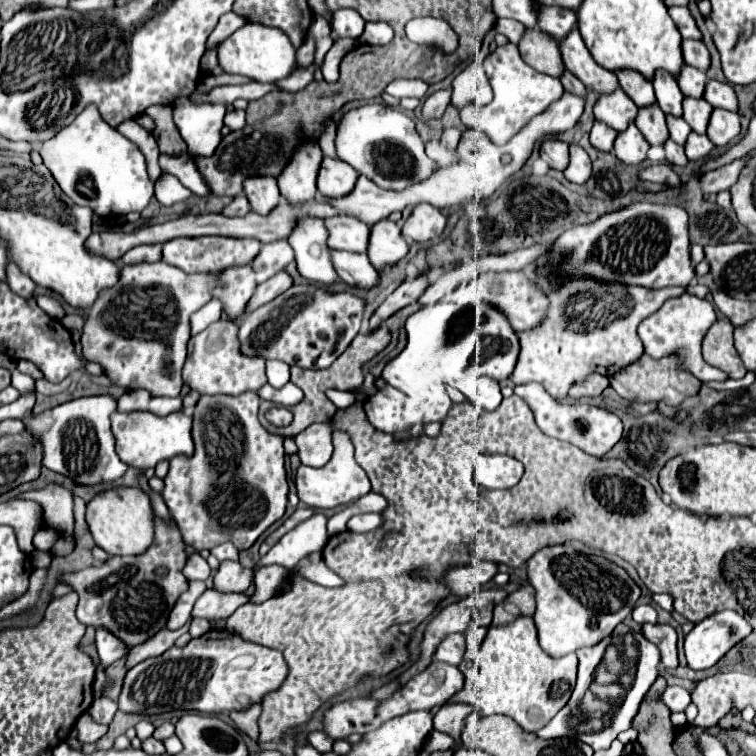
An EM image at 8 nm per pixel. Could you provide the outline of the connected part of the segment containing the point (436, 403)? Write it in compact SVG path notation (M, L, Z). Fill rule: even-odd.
M454 302L422 306L416 316L406 320L406 332L406 348L382 370L382 378L388 386L364 402L368 422L388 434L406 430L412 424L426 424L416 422L416 414L430 414L430 422L442 422L452 406L442 384L448 384L448 374L454 372L454 368L504 380L512 374L520 350L518 338L508 320L486 304L458 310L454 310Z

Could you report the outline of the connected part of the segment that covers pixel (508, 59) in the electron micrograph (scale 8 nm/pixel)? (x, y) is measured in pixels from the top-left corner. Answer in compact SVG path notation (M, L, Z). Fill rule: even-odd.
M504 44L504 46L498 46L494 52L490 52L484 60L484 72L494 90L494 100L486 106L462 106L462 110L458 112L460 112L460 120L468 128L480 130L494 144L508 142L532 116L546 110L564 92L558 78L552 78L548 74L542 74L530 68L520 58L516 44Z

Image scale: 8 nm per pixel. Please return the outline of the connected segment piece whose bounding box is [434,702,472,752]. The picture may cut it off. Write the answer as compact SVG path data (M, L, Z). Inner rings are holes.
M444 704L436 716L434 716L434 728L452 736L454 738L454 744L452 744L452 752L458 750L460 746L460 734L462 734L462 726L464 726L464 720L466 716L472 712L472 708L468 704Z

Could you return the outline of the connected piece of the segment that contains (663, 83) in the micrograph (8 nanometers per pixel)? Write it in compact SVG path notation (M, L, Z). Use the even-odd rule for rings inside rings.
M656 70L654 74L654 94L656 94L656 102L658 106L666 112L666 114L674 114L674 116L682 116L682 92L678 88L678 82L674 76L670 76L666 70Z

